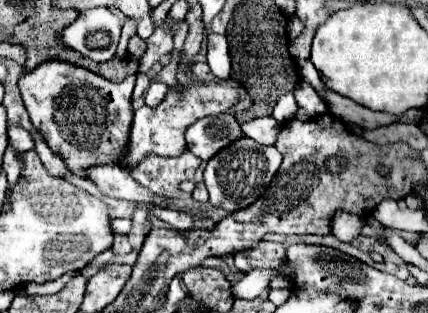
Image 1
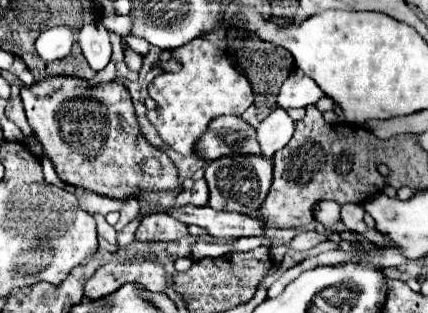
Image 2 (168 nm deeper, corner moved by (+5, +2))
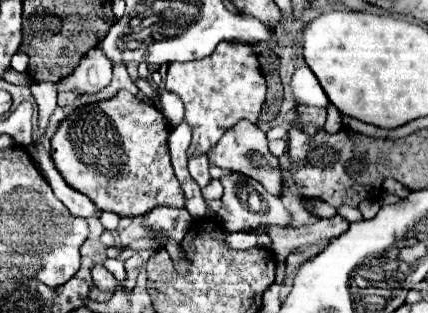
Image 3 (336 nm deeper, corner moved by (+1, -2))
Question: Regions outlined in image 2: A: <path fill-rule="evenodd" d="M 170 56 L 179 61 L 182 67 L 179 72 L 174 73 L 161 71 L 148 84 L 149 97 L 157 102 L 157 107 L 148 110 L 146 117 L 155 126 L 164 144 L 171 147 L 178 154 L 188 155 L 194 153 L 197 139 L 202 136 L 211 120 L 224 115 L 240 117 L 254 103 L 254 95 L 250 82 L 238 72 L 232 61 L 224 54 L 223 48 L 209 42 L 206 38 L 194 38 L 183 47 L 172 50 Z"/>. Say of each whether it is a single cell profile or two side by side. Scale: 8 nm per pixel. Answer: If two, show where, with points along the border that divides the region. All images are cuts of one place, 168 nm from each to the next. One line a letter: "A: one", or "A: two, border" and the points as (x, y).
A: one

